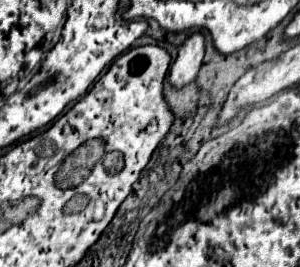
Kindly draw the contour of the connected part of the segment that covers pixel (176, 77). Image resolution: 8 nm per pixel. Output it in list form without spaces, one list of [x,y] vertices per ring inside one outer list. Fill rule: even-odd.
[[[195,32],[185,40],[183,46],[179,47],[176,60],[170,66],[167,79],[174,88],[183,88],[187,82],[196,80],[203,56],[205,56],[205,36],[201,32]]]

